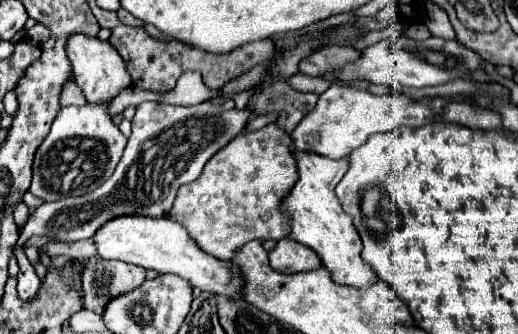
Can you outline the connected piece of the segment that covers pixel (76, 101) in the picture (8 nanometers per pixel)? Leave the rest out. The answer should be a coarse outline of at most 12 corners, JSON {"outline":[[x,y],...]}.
{"outline":[[74,81],[64,85],[60,105],[86,105]]}

